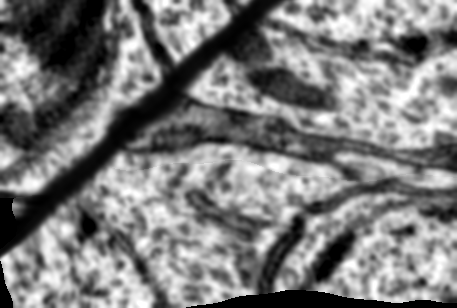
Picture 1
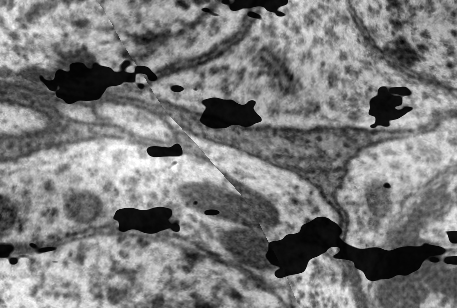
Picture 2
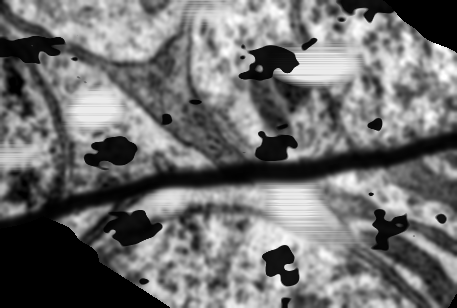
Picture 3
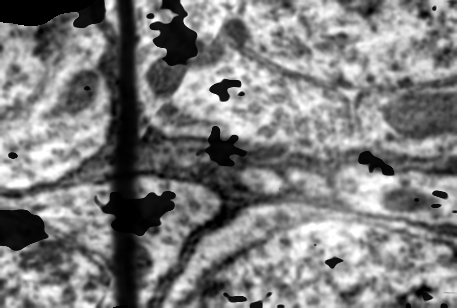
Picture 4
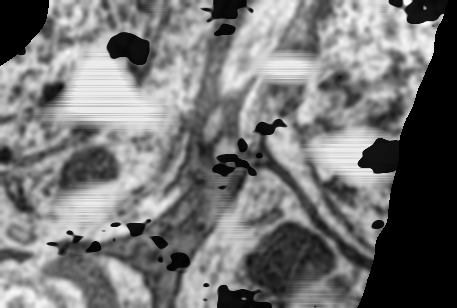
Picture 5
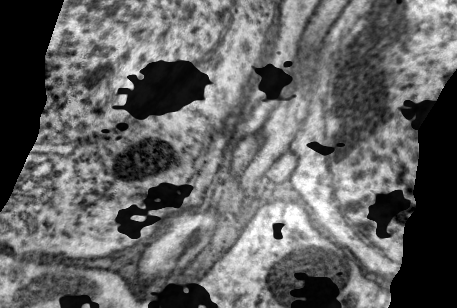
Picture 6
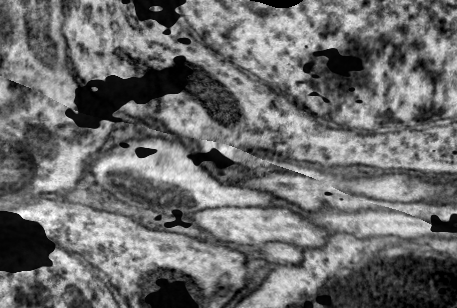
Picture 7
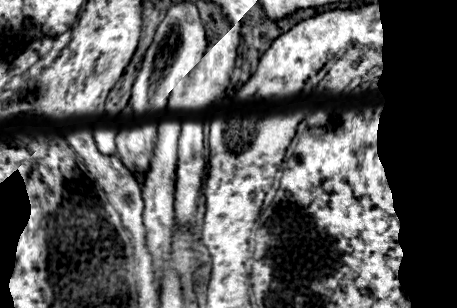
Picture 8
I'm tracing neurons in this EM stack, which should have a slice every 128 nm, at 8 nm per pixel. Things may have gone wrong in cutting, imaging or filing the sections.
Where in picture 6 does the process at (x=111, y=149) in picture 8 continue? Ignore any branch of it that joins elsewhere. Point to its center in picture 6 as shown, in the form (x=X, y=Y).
(x=282, y=169)

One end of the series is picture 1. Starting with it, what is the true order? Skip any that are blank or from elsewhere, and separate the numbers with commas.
1, 2, 3, 4, 5, 6, 7, 8

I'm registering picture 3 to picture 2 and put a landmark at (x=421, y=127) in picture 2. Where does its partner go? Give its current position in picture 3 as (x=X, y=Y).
(x=83, y=50)

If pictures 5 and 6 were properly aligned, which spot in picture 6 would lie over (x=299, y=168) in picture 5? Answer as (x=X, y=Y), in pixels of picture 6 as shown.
(x=319, y=187)

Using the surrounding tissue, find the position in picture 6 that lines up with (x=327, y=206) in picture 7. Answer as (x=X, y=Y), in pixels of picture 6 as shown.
(x=270, y=114)

